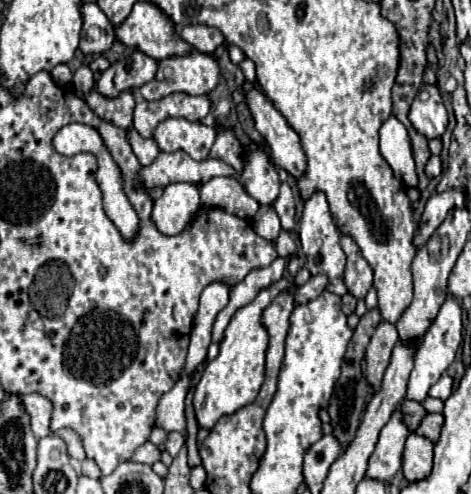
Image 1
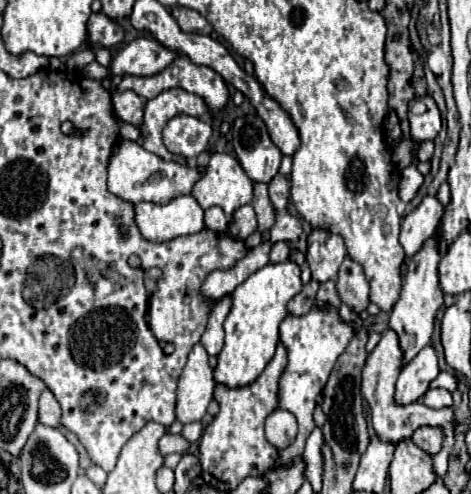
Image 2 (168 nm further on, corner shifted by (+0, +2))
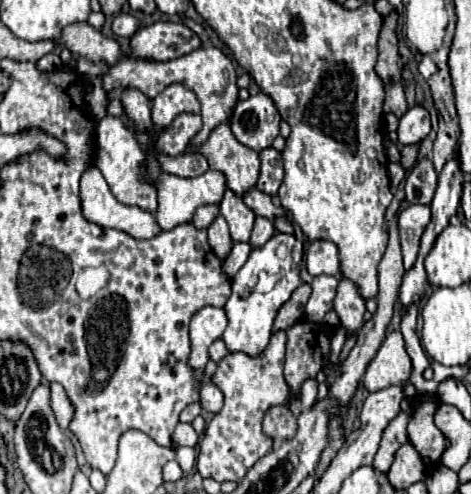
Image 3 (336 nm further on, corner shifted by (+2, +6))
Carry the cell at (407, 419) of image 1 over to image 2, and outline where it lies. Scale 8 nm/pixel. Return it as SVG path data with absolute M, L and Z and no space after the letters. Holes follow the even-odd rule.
M392 329L382 331L378 345L374 347L374 351L368 355L364 371L362 371L362 395L370 405L370 413L372 413L372 425L376 435L382 441L392 441L392 443L400 443L402 439L410 437L416 427L420 425L438 425L444 429L445 439L442 449L433 456L433 467L437 476L442 477L446 473L449 465L450 453L452 453L455 444L455 433L452 431L452 407L444 407L444 409L430 409L426 405L420 403L412 403L412 405L396 405L396 377L400 373L400 361L402 361L402 351L398 345L398 335Z

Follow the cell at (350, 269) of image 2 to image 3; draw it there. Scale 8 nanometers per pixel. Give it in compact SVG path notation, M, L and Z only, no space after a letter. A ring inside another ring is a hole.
M340 279L338 293L334 299L334 311L340 319L340 325L346 329L348 337L358 333L360 327L364 325L366 305L364 305L364 299L358 295L358 289L352 281Z

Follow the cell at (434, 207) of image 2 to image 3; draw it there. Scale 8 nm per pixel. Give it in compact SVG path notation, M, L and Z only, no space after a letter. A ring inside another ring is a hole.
M410 205L398 215L398 229L400 229L400 243L402 243L406 271L416 263L420 237L428 223L430 223L430 207L426 205Z

